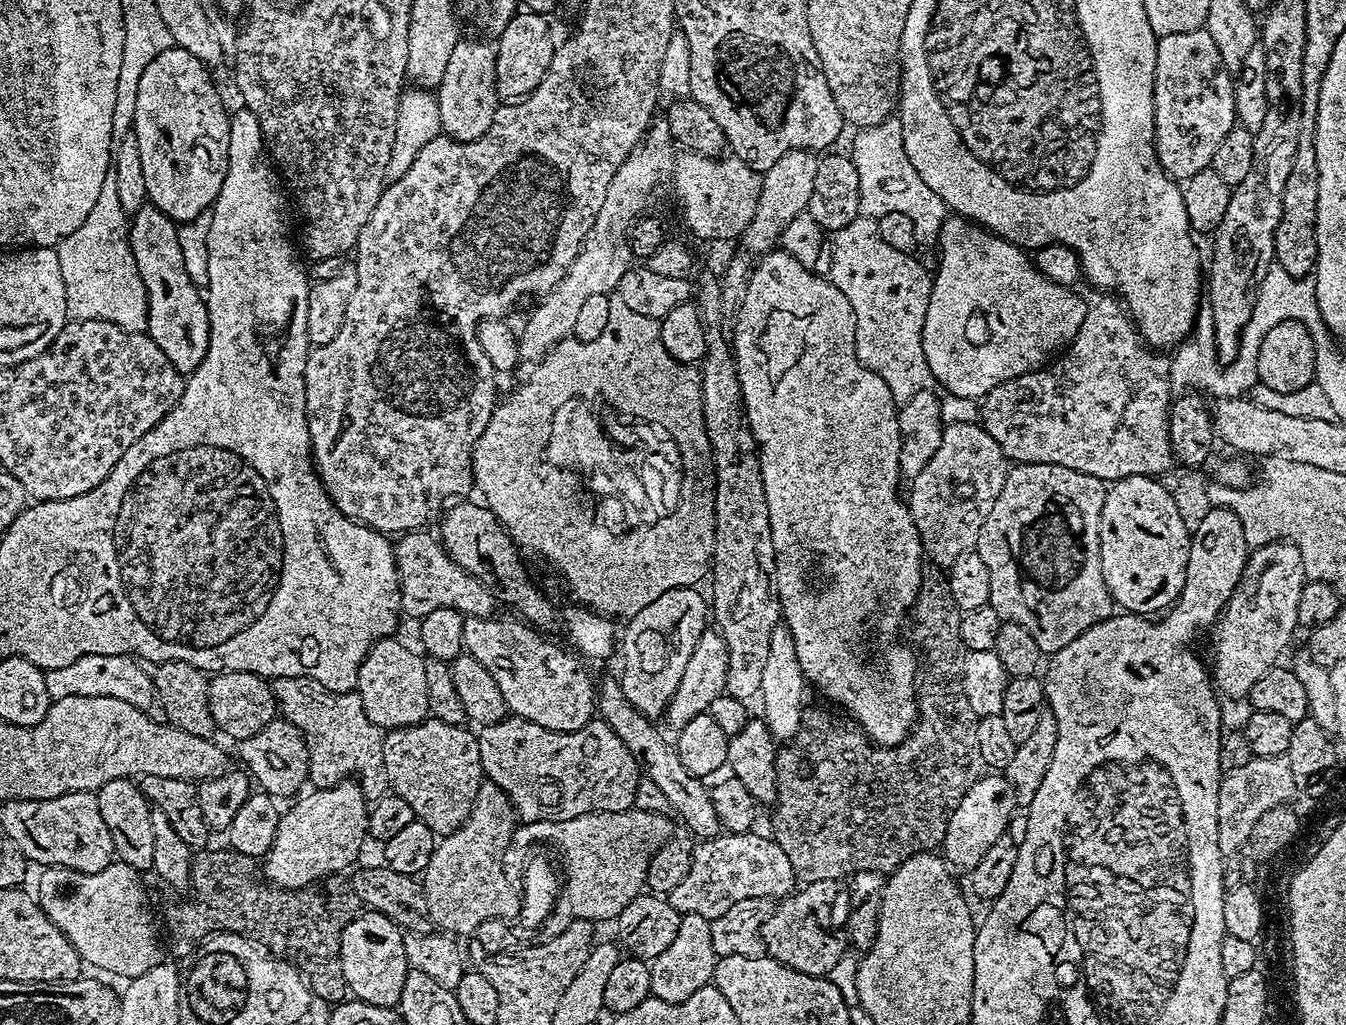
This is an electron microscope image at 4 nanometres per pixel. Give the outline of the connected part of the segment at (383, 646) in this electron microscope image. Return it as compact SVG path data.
M396 639L377 640L366 654L356 679L355 691L362 698L362 710L366 710L366 718L370 718L370 722L382 730L420 724L429 715L425 657L415 647L407 648L402 641Z

